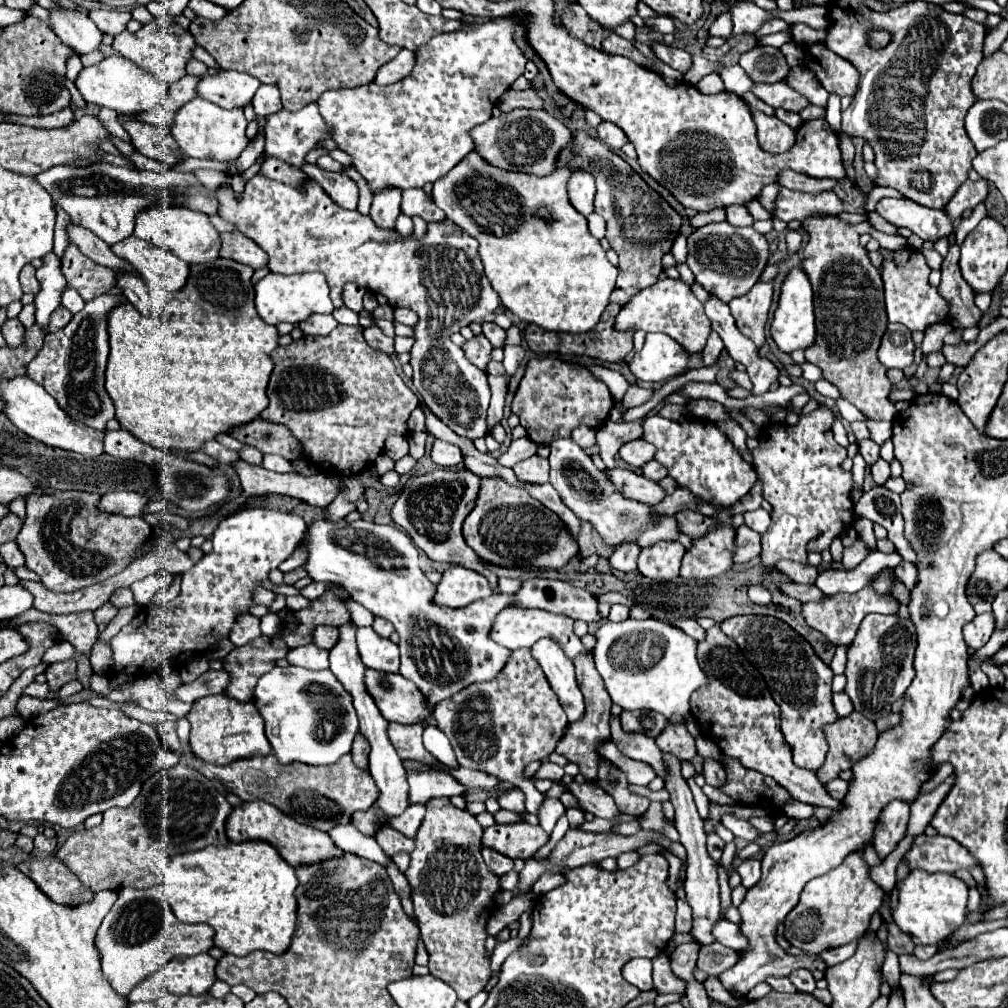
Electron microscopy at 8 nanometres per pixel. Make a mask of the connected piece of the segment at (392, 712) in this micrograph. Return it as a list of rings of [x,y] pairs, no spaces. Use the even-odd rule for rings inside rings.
[[[365,670],[365,688],[389,722],[415,724],[427,716],[425,696],[401,674]]]

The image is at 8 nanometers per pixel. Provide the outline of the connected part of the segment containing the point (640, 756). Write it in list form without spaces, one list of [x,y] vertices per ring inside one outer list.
[[[611,714],[611,740],[615,742],[619,752],[625,754],[627,758],[647,762],[649,766],[655,768],[657,774],[661,774],[661,770],[665,770],[665,766],[661,766],[661,750],[657,748],[655,740],[649,736],[643,736],[639,732],[635,732],[635,734],[625,732],[619,716],[613,716],[613,714]]]

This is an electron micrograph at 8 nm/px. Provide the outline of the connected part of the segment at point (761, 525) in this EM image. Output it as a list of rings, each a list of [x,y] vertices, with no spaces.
[[[759,508],[759,510],[753,510],[753,512],[745,512],[745,524],[751,526],[751,530],[759,532],[759,534],[765,534],[765,530],[769,528],[769,512]]]

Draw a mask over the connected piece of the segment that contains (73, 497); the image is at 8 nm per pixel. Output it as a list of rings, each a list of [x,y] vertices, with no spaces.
[[[35,488],[35,492],[27,498],[27,518],[21,532],[17,534],[17,544],[25,556],[25,566],[41,578],[41,584],[47,590],[77,592],[87,586],[105,582],[107,578],[123,572],[137,558],[139,546],[151,538],[153,528],[143,518],[125,518],[109,514],[99,508],[99,500],[101,496],[91,492],[53,490],[47,494],[41,488]]]

